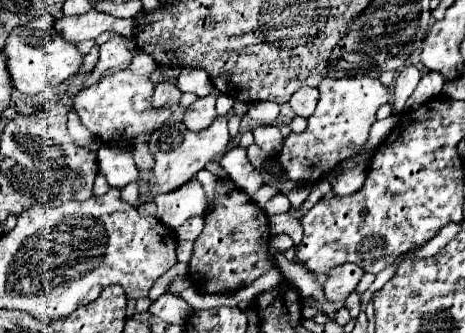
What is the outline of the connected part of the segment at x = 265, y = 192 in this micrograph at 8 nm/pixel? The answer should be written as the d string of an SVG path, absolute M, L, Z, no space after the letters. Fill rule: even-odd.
M261 185L261 189L251 197L253 199L253 203L257 203L259 207L265 207L265 203L273 197L273 195L277 195L279 193L279 189L277 187L271 187L271 185Z

